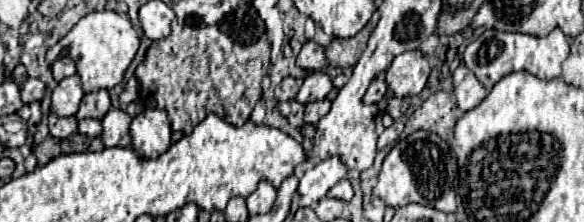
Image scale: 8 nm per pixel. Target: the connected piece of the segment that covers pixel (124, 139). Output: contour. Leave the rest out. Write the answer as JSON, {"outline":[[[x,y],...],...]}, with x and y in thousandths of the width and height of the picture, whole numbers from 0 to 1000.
{"outline":[[[190,486],[173,541],[173,568],[176,568],[173,631],[176,631],[176,649],[183,667],[190,667],[190,658],[207,658],[207,667],[221,658],[224,649],[221,559],[224,559],[224,523],[214,495]]]}

